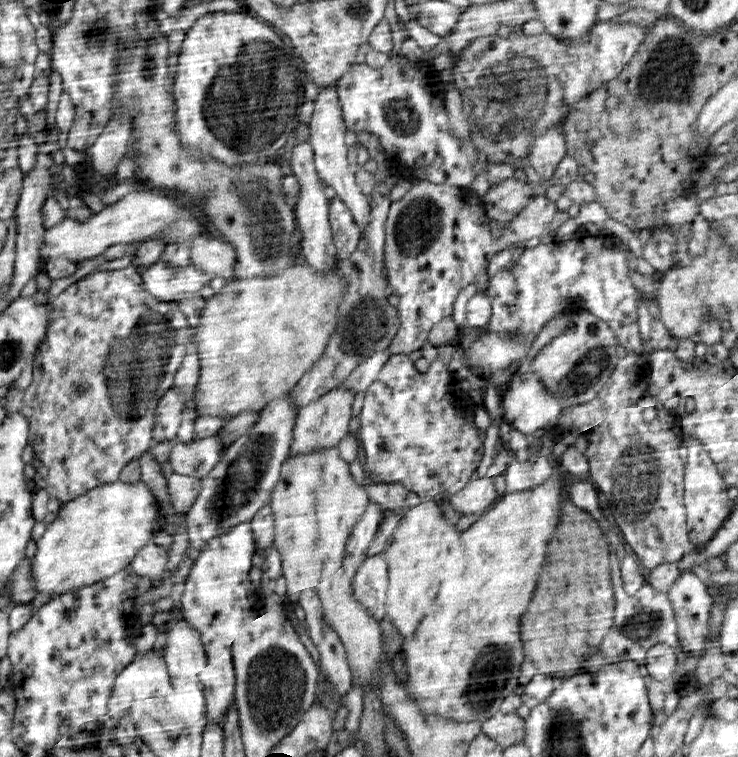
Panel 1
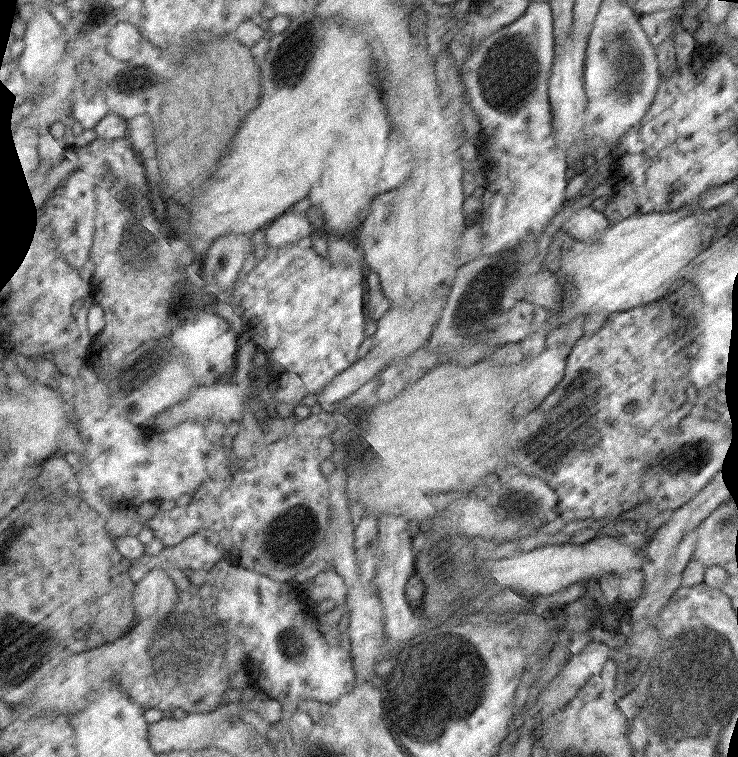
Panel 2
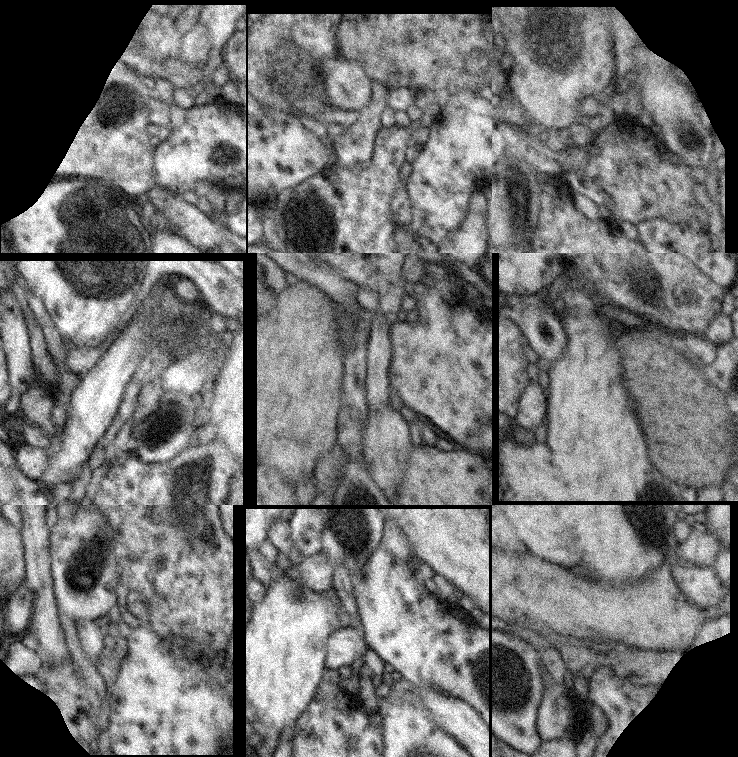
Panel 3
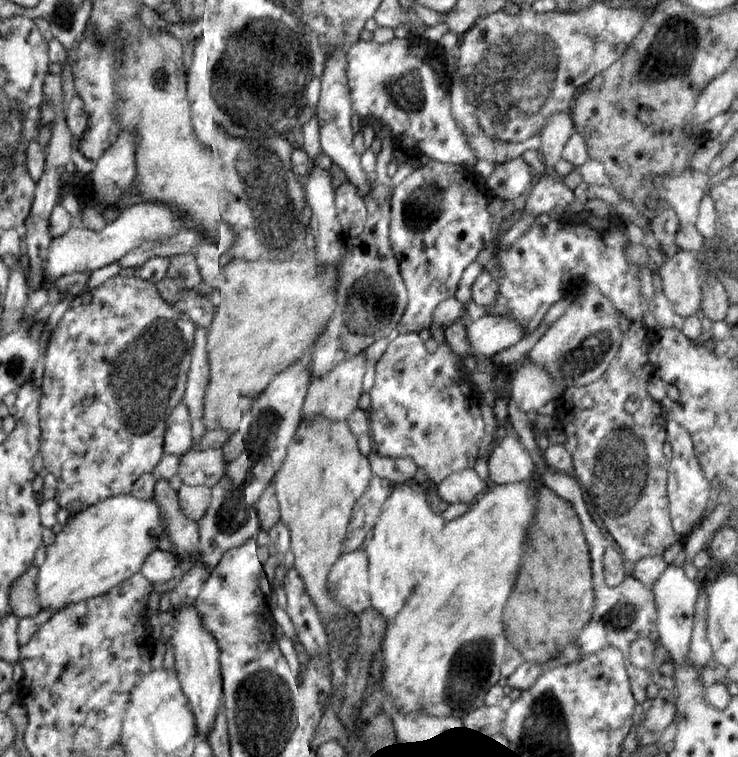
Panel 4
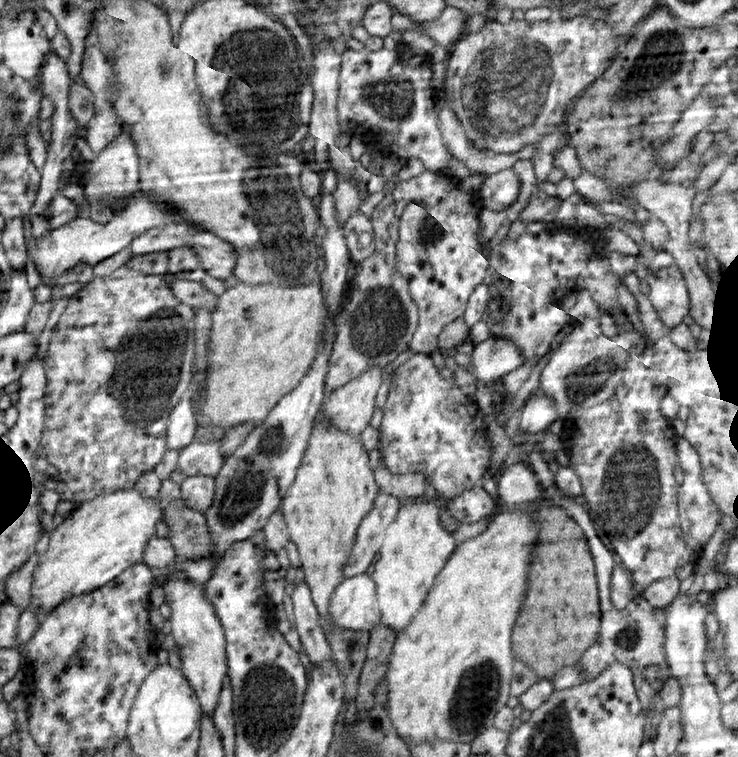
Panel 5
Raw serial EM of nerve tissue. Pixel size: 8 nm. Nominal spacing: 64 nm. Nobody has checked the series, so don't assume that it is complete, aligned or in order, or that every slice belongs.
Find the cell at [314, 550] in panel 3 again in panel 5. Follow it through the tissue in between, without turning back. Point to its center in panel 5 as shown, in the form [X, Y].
[198, 458]

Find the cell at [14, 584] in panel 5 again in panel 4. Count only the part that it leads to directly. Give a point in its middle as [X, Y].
[23, 594]

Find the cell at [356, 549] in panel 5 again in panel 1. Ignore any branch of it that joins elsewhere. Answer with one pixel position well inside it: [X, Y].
[361, 538]

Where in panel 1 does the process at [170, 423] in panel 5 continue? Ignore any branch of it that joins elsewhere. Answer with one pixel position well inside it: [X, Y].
[168, 414]

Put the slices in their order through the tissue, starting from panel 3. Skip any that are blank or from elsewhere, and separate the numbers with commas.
3, 2, 1, 4, 5

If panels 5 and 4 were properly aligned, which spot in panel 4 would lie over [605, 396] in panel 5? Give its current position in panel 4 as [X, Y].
[594, 376]

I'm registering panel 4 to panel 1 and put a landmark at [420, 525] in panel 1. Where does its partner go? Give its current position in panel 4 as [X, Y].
[406, 517]

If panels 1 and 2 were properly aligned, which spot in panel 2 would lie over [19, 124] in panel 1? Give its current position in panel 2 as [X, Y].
[655, 678]

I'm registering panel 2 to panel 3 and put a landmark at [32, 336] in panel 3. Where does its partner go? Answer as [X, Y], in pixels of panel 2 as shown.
[546, 679]

